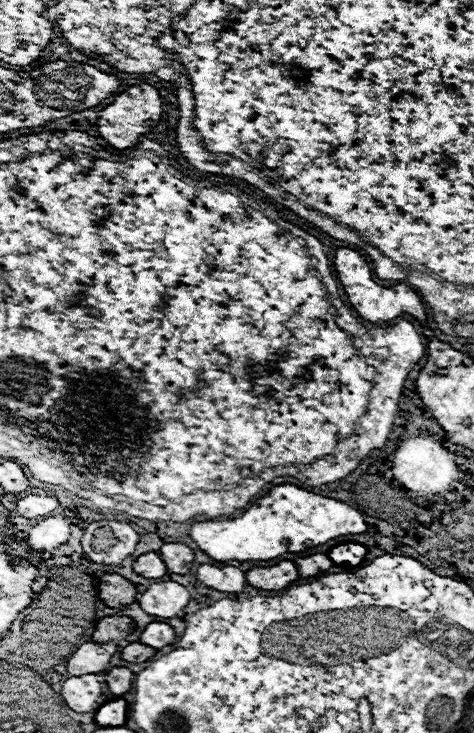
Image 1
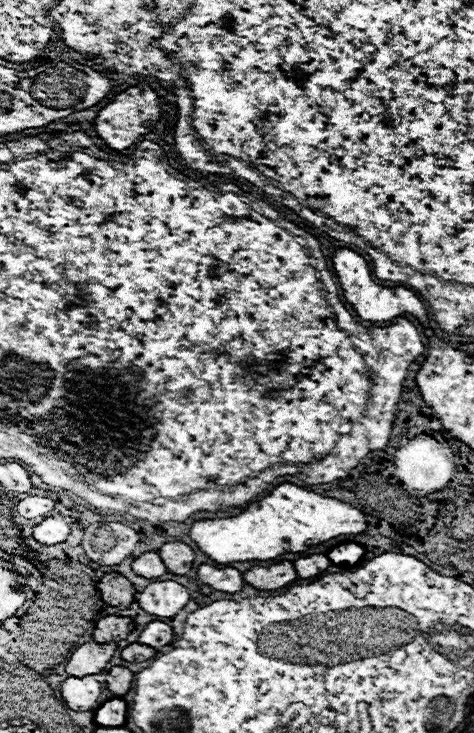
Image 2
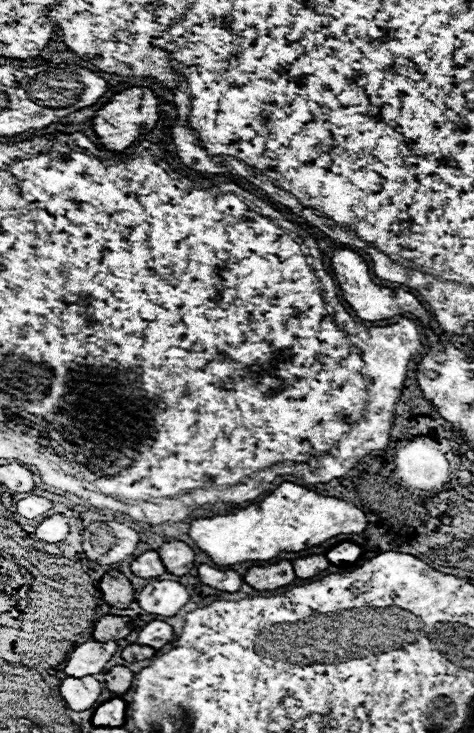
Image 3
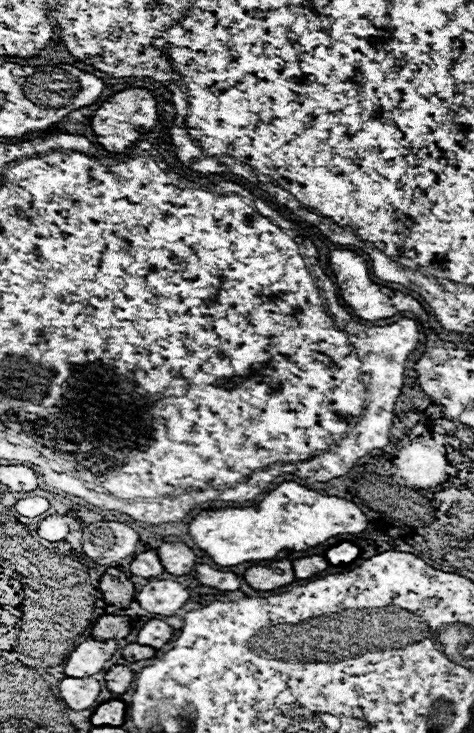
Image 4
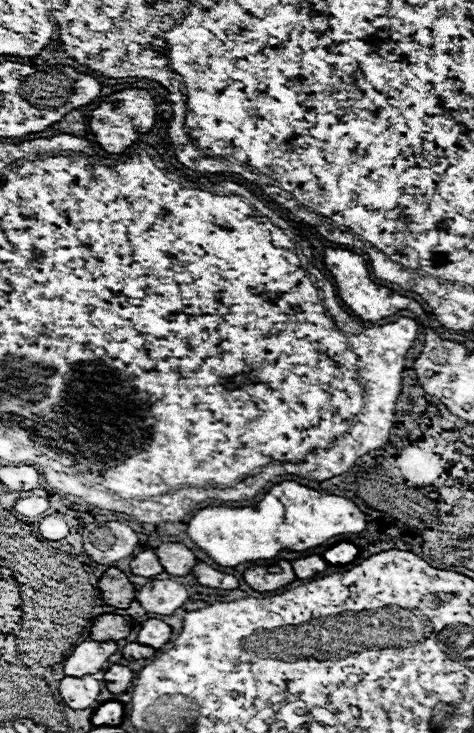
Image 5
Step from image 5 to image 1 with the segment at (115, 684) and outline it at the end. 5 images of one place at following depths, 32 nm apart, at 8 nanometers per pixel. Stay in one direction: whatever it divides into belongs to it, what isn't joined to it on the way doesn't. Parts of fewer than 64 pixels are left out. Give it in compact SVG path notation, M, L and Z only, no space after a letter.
M112 668L108 674L106 674L106 684L108 684L108 690L116 696L122 696L130 690L134 682L134 672L128 670L128 668Z

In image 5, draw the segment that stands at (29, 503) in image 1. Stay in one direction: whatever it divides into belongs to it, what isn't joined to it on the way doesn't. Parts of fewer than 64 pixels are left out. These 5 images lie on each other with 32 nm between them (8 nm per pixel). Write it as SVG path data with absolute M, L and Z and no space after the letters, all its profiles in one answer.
M28 496L28 498L22 498L14 504L14 510L20 514L20 516L40 516L42 512L48 510L48 500L42 498L42 496Z

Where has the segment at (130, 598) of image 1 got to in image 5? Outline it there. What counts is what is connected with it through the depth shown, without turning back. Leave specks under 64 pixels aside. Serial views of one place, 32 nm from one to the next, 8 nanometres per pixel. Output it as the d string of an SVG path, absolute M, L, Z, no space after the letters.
M108 568L104 572L104 576L98 582L98 590L102 592L102 600L108 606L122 608L122 610L126 610L130 606L130 602L134 600L134 594L136 594L134 584L118 568Z

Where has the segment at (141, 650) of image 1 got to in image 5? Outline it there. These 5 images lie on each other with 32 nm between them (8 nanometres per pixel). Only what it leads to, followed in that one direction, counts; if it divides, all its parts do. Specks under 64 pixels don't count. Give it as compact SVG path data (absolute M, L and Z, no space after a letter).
M130 642L130 644L126 644L124 648L122 648L122 654L124 654L124 658L126 660L142 660L142 658L152 658L154 656L154 648L150 648L150 646L142 646L142 644L138 644L138 642Z

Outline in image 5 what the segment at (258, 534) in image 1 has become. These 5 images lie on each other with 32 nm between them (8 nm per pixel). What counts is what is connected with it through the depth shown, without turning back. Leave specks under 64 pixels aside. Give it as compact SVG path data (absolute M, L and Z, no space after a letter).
M298 482L276 484L258 504L248 508L208 506L188 522L188 536L220 566L238 566L250 560L270 560L282 550L302 552L324 544L338 534L358 534L366 528L366 516L346 498L306 488Z

